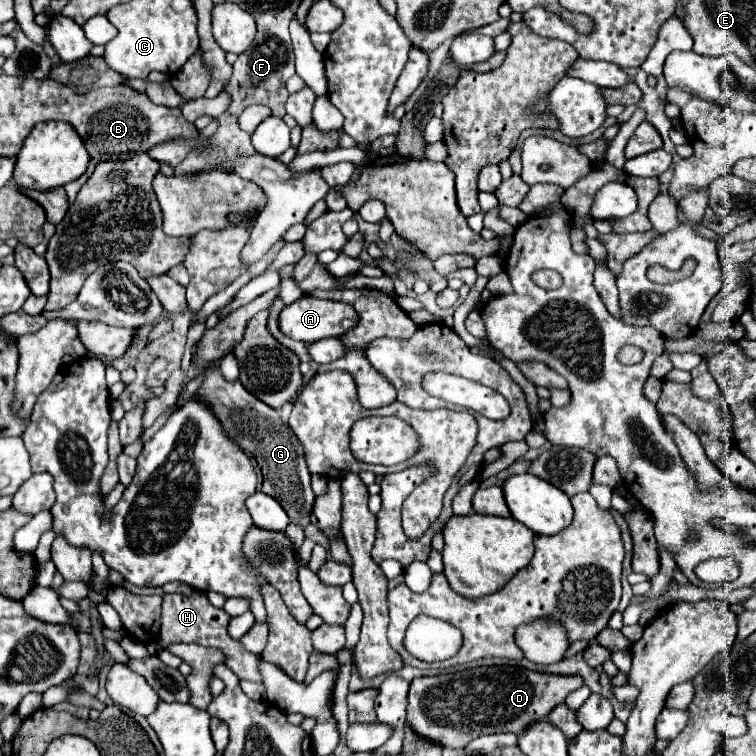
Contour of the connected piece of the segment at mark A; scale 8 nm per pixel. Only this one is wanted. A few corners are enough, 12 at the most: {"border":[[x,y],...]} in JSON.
{"border":[[302,296],[280,314],[286,336],[318,342],[358,324],[346,302]]}

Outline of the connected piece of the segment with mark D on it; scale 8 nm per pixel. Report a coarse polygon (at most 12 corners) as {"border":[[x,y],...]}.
{"border":[[520,666],[414,678],[406,720],[464,748],[520,734],[582,686]]}

